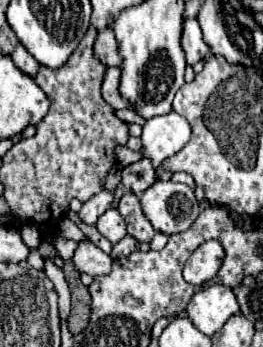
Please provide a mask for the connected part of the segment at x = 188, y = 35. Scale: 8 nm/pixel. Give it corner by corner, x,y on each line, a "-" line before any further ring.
184,19
182,47
184,47
184,53
186,53
186,63
188,65
194,65
194,63
204,61
206,57
210,57
210,47
204,41
198,19

